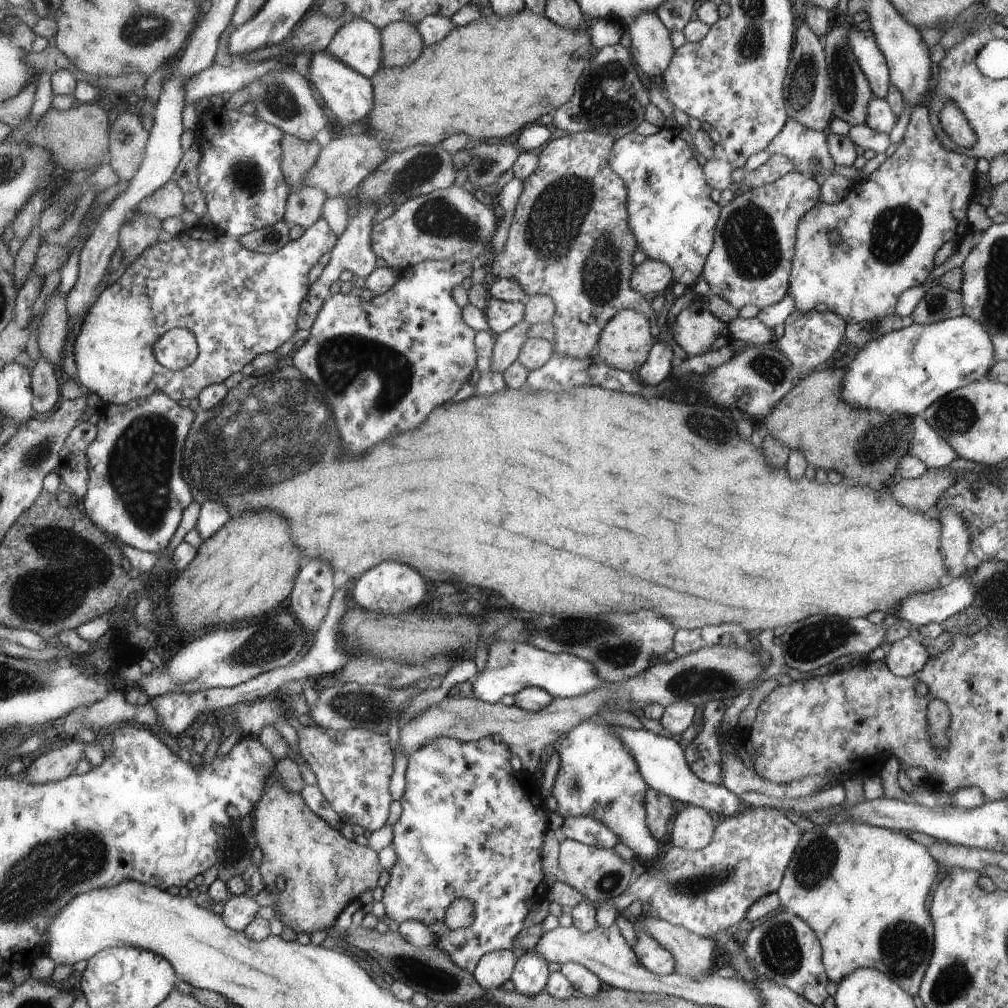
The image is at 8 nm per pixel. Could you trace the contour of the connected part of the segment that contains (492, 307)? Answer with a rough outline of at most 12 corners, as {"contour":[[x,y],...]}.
{"contour":[[492,297],[484,315],[489,327],[502,334],[524,320],[525,302]]}

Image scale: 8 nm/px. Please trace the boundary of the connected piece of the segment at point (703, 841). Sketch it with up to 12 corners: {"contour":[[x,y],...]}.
{"contour":[[687,805],[671,828],[674,847],[697,851],[713,840],[714,822]]}

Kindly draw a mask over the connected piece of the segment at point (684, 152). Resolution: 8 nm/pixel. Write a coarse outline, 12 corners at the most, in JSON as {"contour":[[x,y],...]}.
{"contour":[[680,127],[616,138],[628,227],[692,288],[722,208]]}

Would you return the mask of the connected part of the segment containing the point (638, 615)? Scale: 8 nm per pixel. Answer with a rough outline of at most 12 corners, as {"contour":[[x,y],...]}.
{"contour":[[518,610],[526,643],[579,656],[608,683],[673,650],[652,610],[606,616]]}

